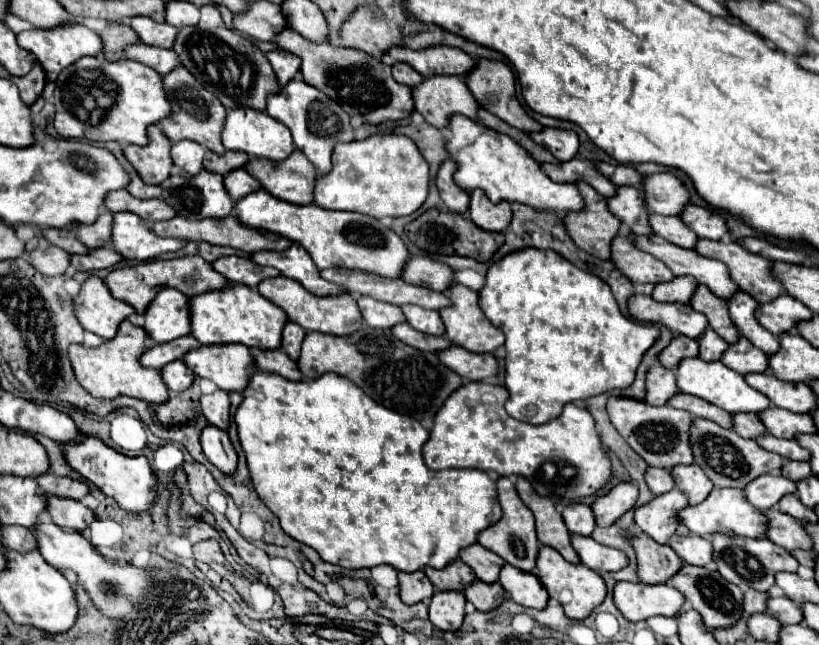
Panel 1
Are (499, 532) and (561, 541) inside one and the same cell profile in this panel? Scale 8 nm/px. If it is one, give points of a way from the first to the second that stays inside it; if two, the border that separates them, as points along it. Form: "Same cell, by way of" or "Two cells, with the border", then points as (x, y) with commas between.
Two cells, with the border (515, 485), (520, 499), (534, 514), (536, 533), (541, 545)

